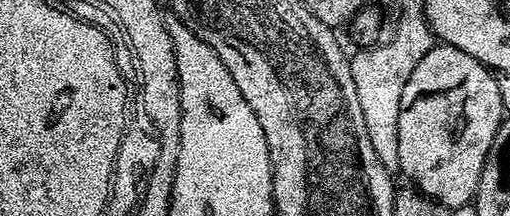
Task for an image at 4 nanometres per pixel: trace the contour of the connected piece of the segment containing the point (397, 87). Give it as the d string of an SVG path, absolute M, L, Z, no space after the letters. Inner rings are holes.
M417 17L403 18L394 27L390 41L382 40L358 48L358 53L349 57L351 79L355 79L355 91L359 95L359 107L363 107L363 119L367 122L371 147L375 155L379 155L379 163L387 167L390 175L399 170L399 107L403 99L403 87L407 87L407 79L411 79L415 67L419 67L419 59L423 59L423 55L427 55L427 51L431 51L435 44L428 21Z

